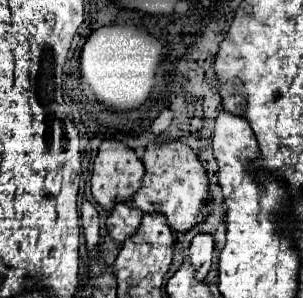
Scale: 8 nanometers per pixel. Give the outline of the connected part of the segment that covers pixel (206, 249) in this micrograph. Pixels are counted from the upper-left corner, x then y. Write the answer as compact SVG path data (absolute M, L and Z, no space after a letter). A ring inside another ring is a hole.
M199 232L189 246L189 262L195 266L199 280L203 280L211 268L213 248L215 248L213 236L205 234L205 232Z

